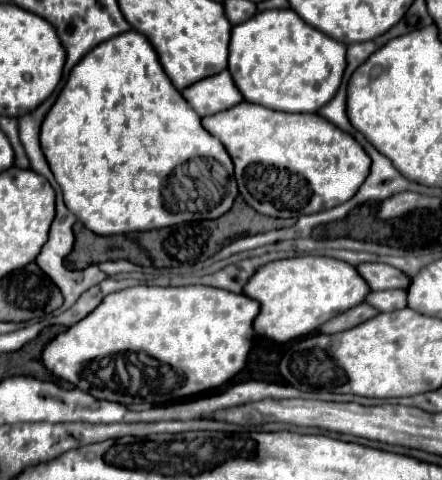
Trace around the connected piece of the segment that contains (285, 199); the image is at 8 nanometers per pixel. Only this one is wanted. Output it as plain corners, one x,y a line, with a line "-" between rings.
241,101
201,123
225,145
235,163
239,193
261,215
287,219
341,205
357,193
371,167
365,149
317,113
283,113

